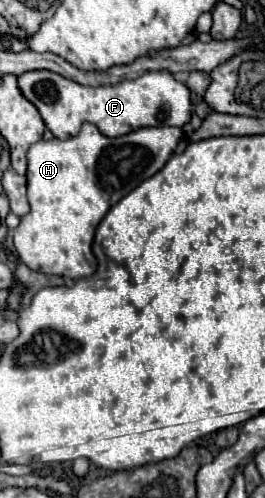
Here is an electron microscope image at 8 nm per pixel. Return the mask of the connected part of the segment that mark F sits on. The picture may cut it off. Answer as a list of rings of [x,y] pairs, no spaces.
[[[26,71],[18,75],[22,95],[38,109],[56,139],[74,137],[82,123],[94,123],[102,135],[120,137],[140,127],[184,127],[192,117],[190,89],[176,81],[170,71],[146,71],[138,79],[104,87],[84,87],[52,71]]]

